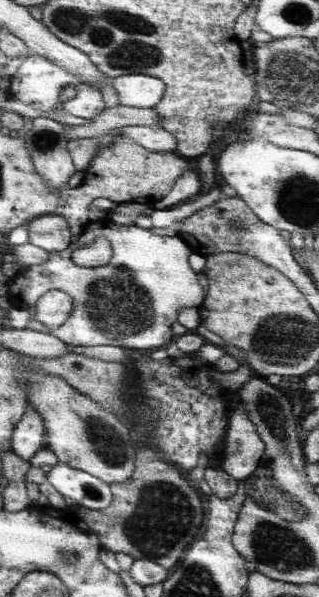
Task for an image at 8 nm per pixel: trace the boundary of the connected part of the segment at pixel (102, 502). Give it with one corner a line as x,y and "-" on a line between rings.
55,464
46,478
64,498
73,500
81,510
103,510
112,502
111,484
67,464

